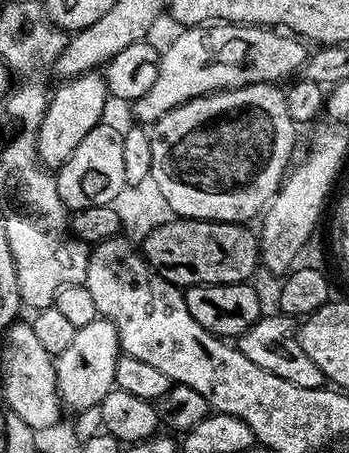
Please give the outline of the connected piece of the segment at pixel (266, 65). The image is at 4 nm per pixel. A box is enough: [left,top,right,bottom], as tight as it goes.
[133,21,309,124]

